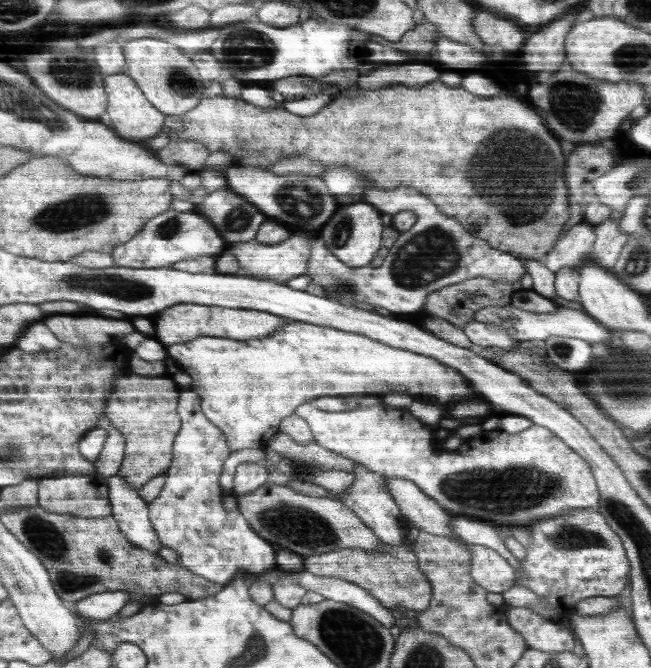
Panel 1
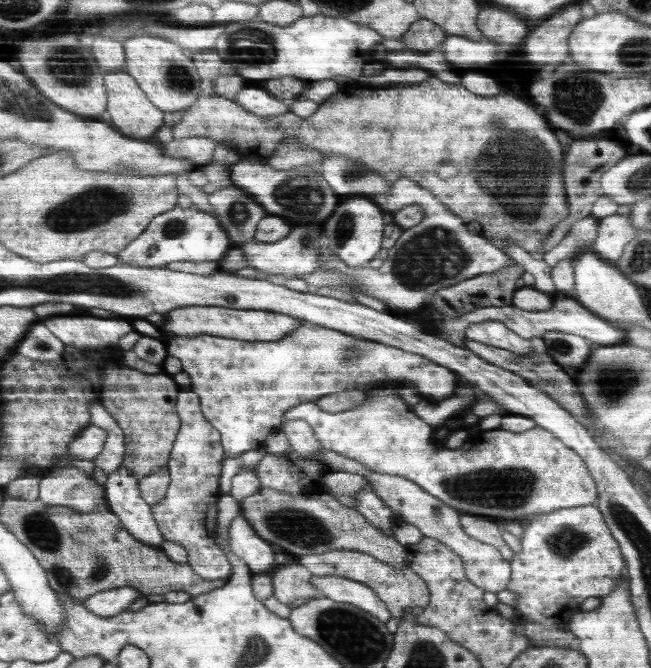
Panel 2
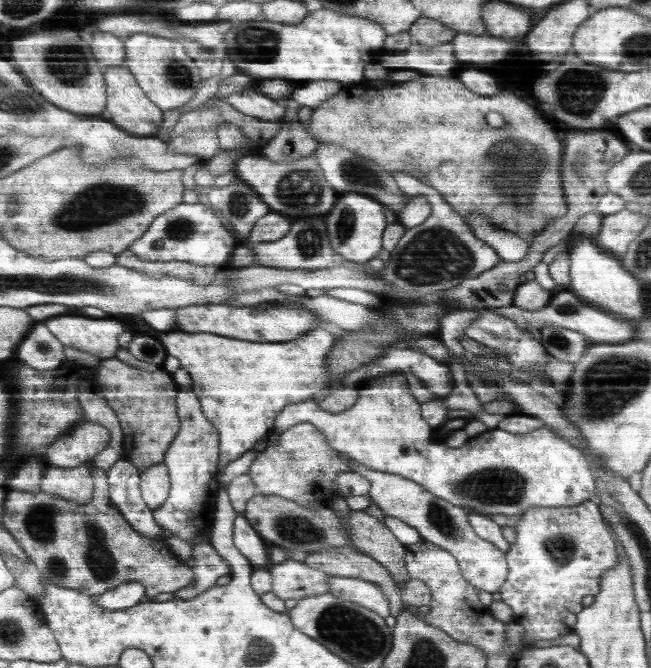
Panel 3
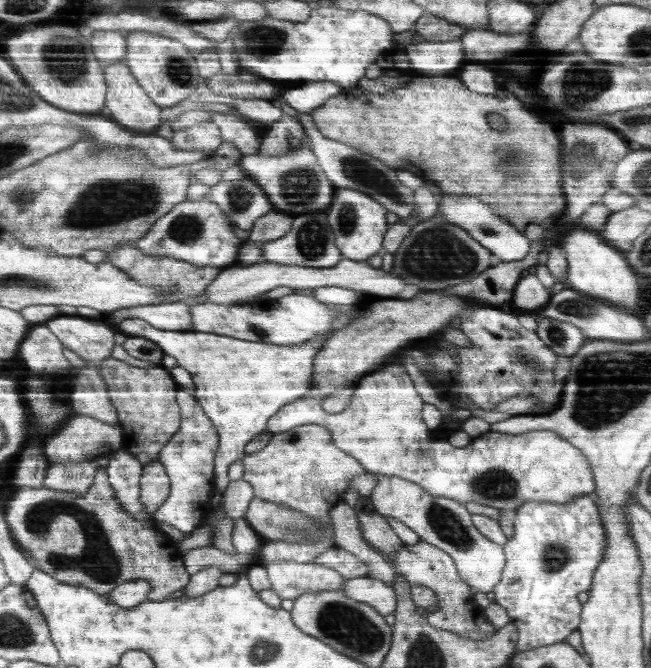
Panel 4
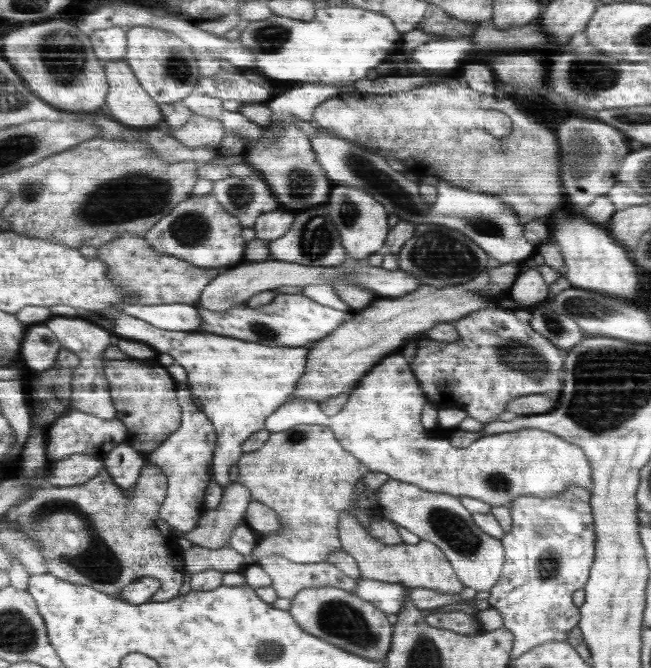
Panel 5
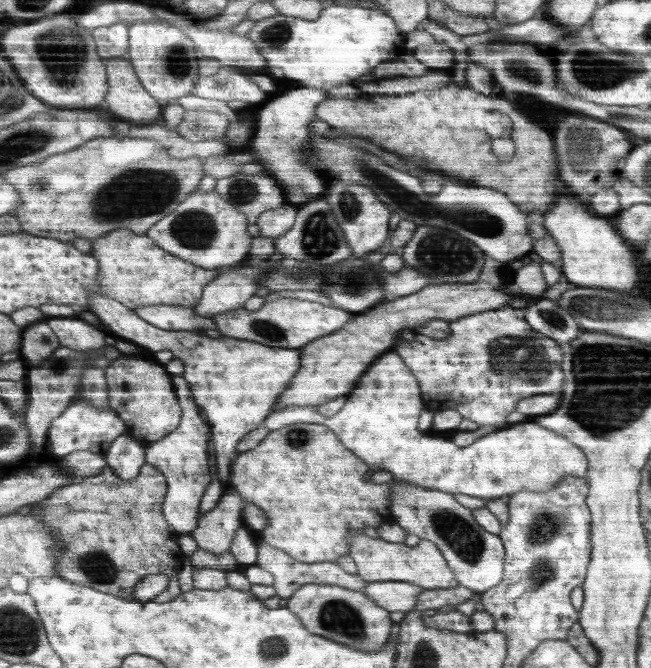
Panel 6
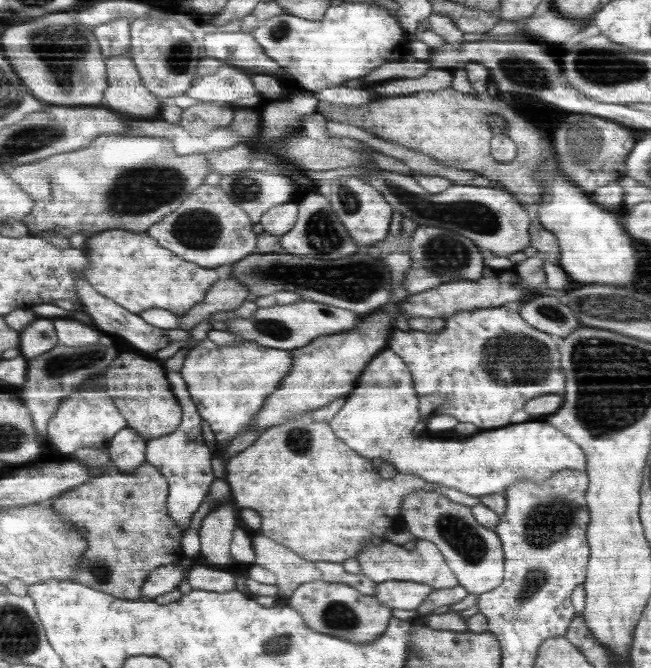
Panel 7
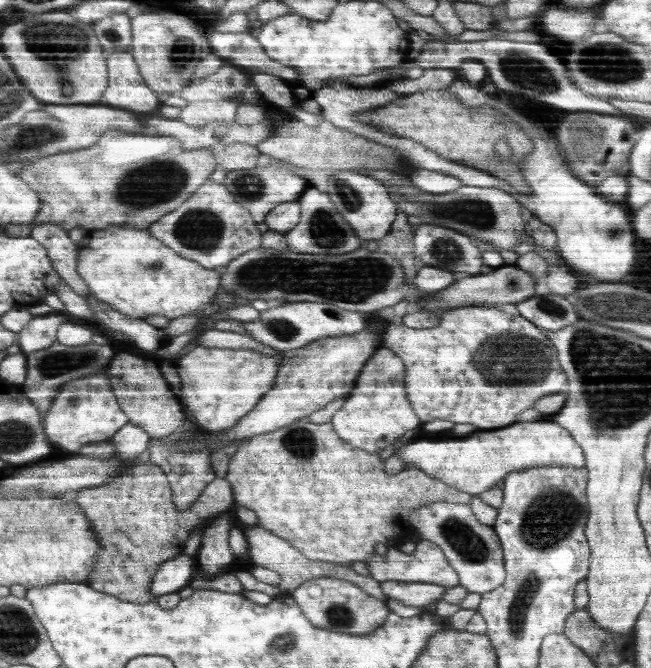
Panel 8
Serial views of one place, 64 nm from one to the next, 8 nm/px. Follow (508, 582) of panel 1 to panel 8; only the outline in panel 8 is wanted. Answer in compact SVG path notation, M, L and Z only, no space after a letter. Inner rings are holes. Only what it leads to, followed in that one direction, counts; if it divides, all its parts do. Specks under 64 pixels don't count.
M433 502L411 512L411 525L420 539L437 544L448 559L450 566L459 576L459 584L469 592L492 592L508 576L505 570L505 558L496 531L476 518L469 504Z

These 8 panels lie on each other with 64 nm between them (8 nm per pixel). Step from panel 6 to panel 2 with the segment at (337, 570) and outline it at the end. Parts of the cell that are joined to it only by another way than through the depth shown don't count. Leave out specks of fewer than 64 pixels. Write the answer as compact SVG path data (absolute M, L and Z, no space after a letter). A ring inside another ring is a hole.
M290 561L279 567L271 575L273 595L289 605L298 598L320 596L319 590L311 583L313 574L298 561Z

